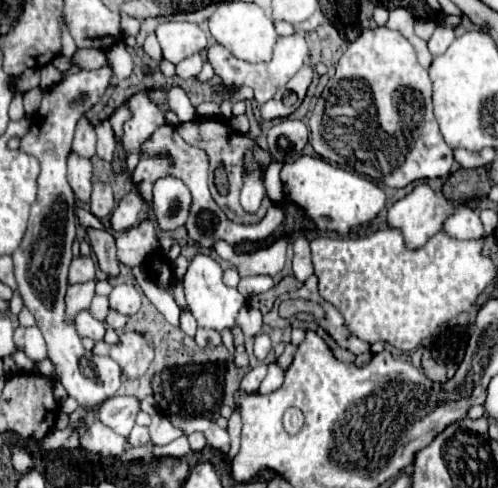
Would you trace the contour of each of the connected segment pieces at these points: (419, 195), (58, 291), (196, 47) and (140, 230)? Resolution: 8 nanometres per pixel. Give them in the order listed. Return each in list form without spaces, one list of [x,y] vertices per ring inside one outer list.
[[[421,182],[421,184],[417,184],[417,186],[413,188],[413,192],[409,192],[405,198],[401,198],[401,200],[397,200],[393,206],[389,206],[387,222],[389,222],[389,226],[399,228],[399,230],[403,232],[407,246],[419,248],[419,246],[423,246],[433,234],[437,234],[437,232],[443,228],[445,220],[447,220],[449,216],[453,216],[455,210],[461,208],[461,206],[467,206],[467,204],[465,204],[465,202],[457,202],[457,200],[449,200],[449,198],[441,196],[439,192],[435,192],[427,182]]]
[[[103,66],[99,70],[87,72],[81,70],[79,74],[71,74],[55,84],[51,90],[45,92],[41,108],[35,122],[31,124],[29,132],[21,138],[19,150],[35,156],[41,162],[39,172],[39,192],[37,200],[31,206],[29,228],[19,246],[19,256],[13,256],[15,264],[15,278],[19,284],[19,294],[23,304],[35,316],[37,326],[43,332],[47,342],[47,358],[53,362],[57,380],[63,384],[67,394],[79,402],[83,408],[93,408],[99,402],[115,396],[119,390],[121,368],[115,360],[101,356],[93,358],[81,344],[81,338],[73,326],[73,322],[65,316],[65,290],[67,290],[67,270],[71,264],[71,244],[75,240],[75,194],[67,182],[67,154],[71,150],[71,138],[77,120],[91,110],[93,104],[99,102],[103,92],[107,90],[111,80],[111,68]]]
[[[163,22],[155,30],[163,58],[177,64],[179,60],[207,48],[205,32],[193,22]]]
[[[149,212],[145,220],[117,236],[117,258],[121,264],[129,268],[141,264],[147,258],[147,254],[155,252],[157,248],[159,242],[155,238],[155,228]]]

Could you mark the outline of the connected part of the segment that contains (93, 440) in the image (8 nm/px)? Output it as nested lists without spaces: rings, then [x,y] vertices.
[[[93,420],[91,426],[85,430],[85,434],[81,436],[81,446],[93,454],[117,456],[127,448],[127,438],[113,432],[103,422]]]

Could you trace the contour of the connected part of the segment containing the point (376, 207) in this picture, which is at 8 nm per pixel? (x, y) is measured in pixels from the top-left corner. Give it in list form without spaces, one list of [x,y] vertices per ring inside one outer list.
[[[301,156],[293,164],[285,164],[281,170],[283,192],[289,200],[299,204],[321,230],[333,230],[347,234],[351,226],[373,220],[385,206],[385,192],[373,180],[359,176],[357,172],[343,170],[323,158]]]

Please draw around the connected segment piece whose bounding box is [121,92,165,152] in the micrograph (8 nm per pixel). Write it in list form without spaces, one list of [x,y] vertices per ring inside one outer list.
[[[137,92],[127,102],[131,110],[131,118],[123,124],[123,146],[127,152],[139,152],[141,142],[149,138],[149,134],[165,124],[163,112],[147,100],[145,92]]]

